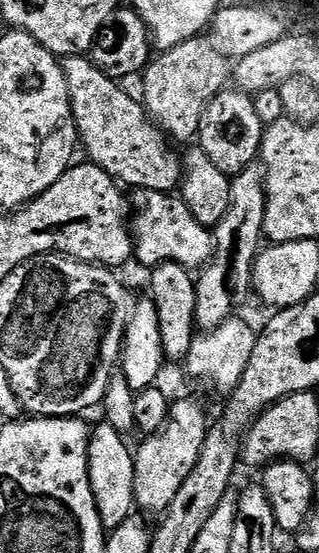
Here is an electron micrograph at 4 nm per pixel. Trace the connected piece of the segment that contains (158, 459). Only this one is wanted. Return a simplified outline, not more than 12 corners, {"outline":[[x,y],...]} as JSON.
{"outline":[[175,399],[134,452],[140,512],[163,513],[208,437],[206,409]]}

